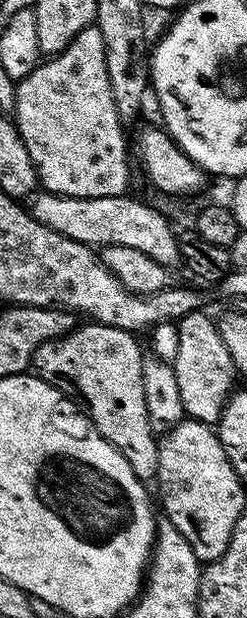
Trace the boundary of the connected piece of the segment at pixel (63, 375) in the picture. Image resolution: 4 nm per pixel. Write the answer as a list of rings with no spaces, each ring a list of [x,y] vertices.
[[[78,325],[62,338],[53,338],[42,344],[33,357],[32,373],[66,396],[77,396],[77,393],[81,393],[80,401],[83,406],[85,401],[84,409],[93,421],[93,427],[124,456],[127,464],[131,464],[131,472],[135,472],[141,482],[152,483],[159,472],[159,438],[151,424],[151,416],[147,416],[147,403],[143,397],[141,346],[133,339],[136,337],[130,331],[114,326],[88,325]]]

